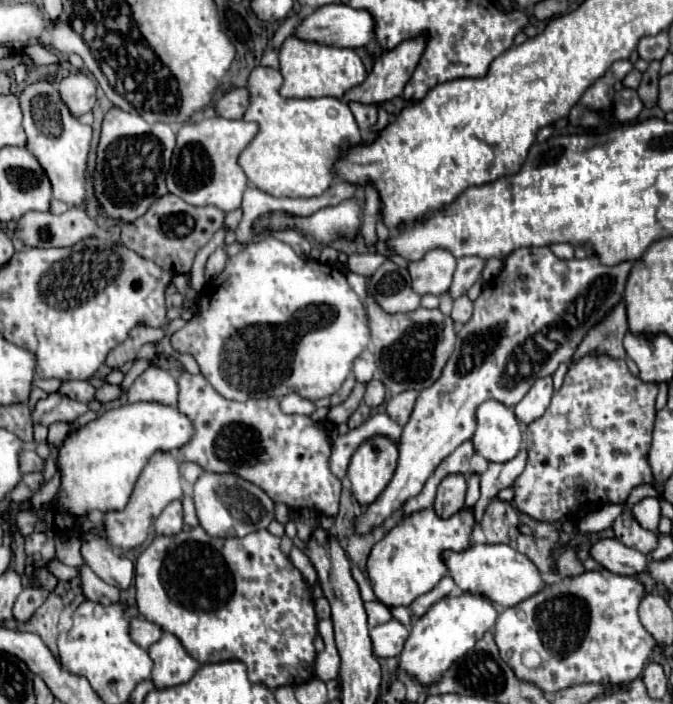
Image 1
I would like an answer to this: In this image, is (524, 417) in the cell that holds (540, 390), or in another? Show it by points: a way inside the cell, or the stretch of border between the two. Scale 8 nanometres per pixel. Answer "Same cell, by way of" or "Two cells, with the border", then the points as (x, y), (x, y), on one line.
Same cell, by way of (538, 403)

